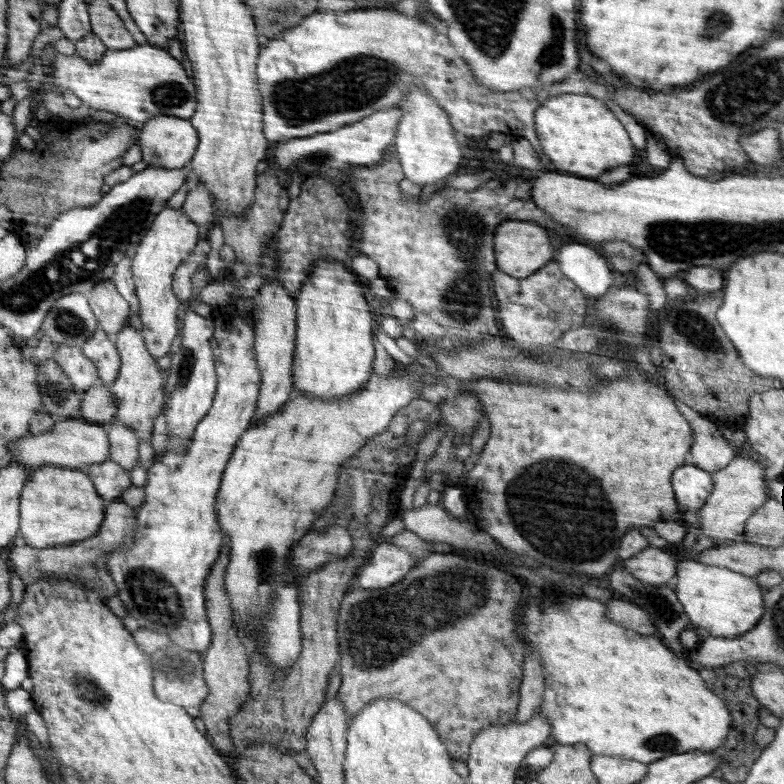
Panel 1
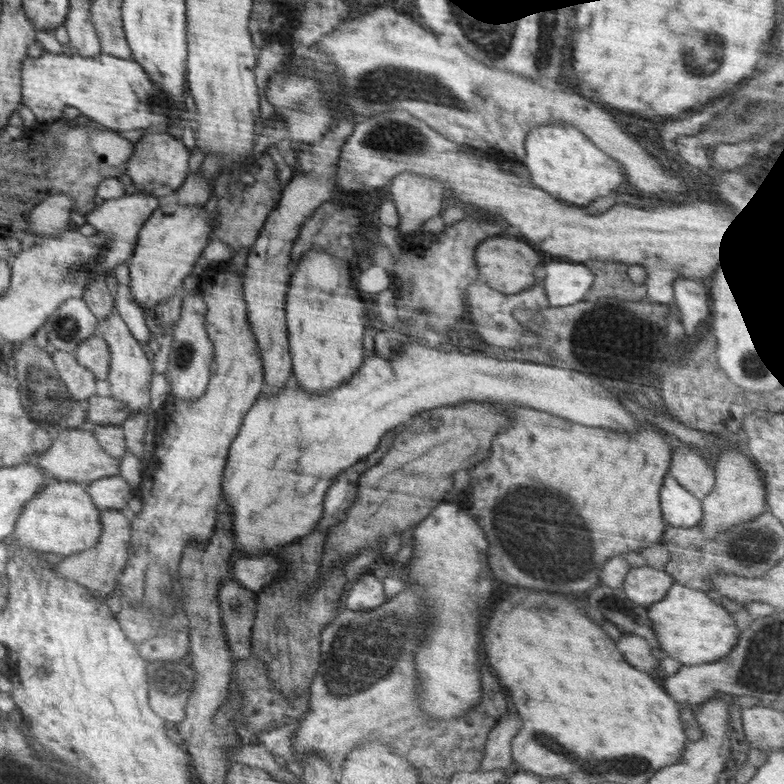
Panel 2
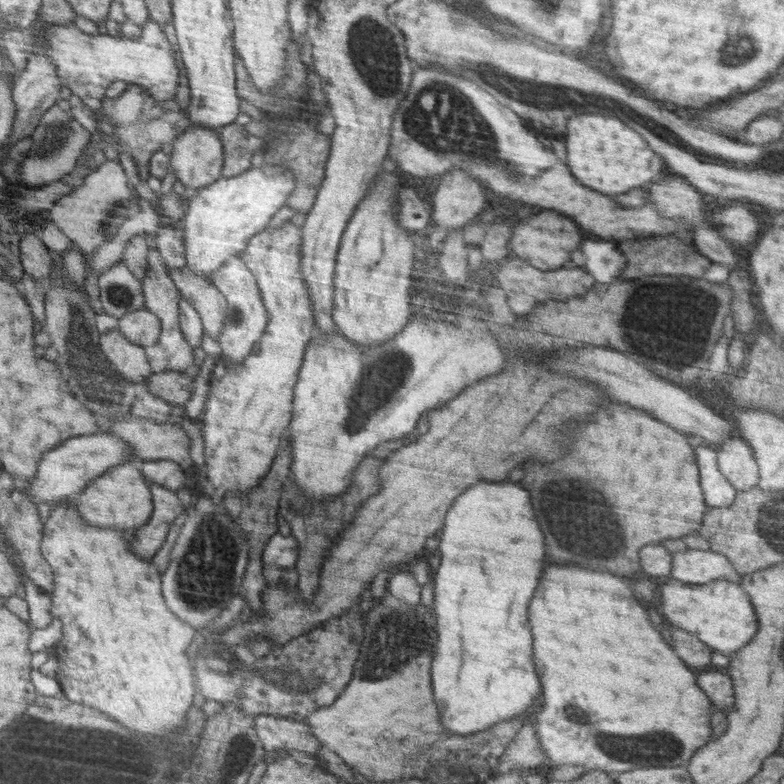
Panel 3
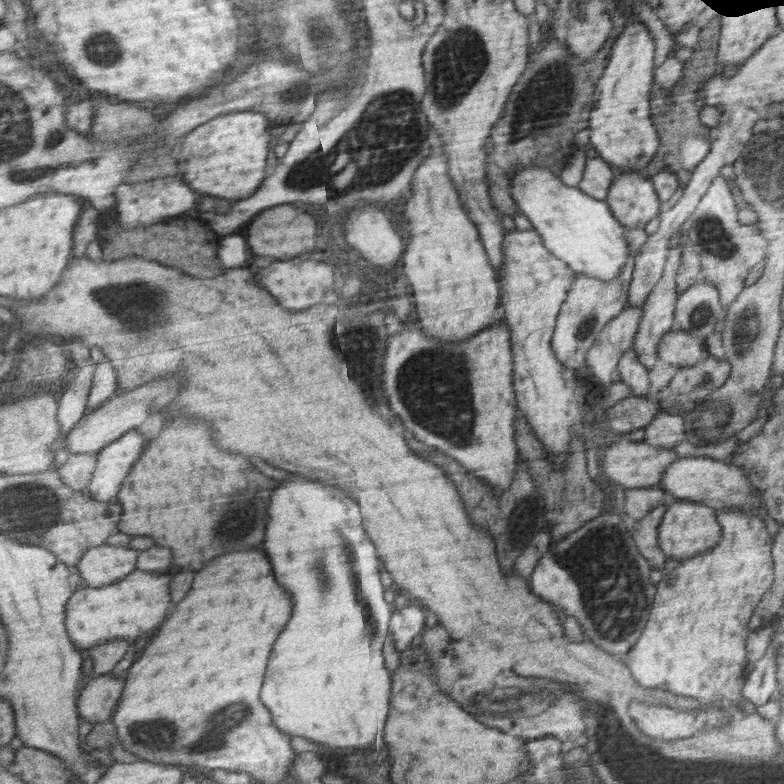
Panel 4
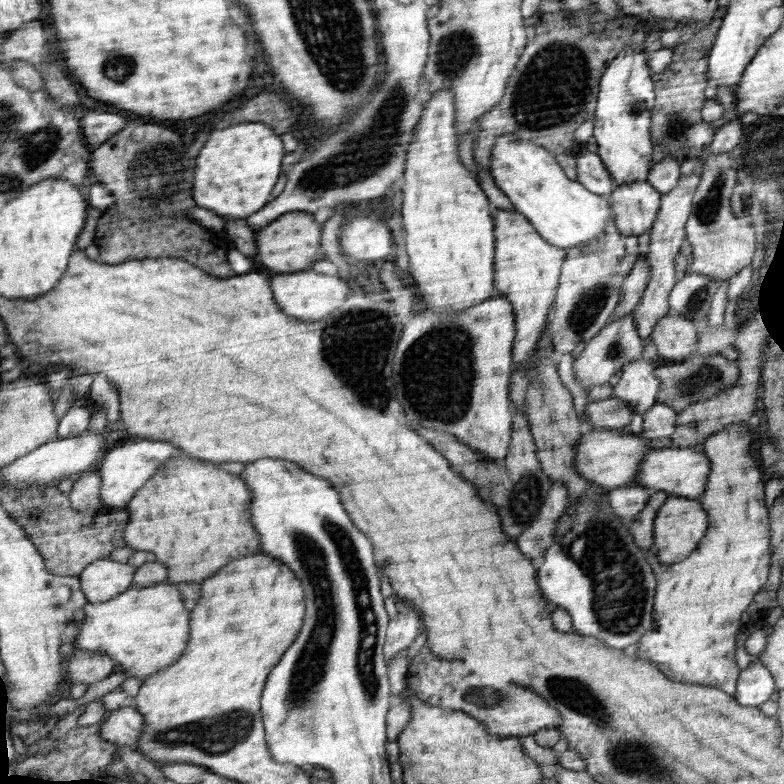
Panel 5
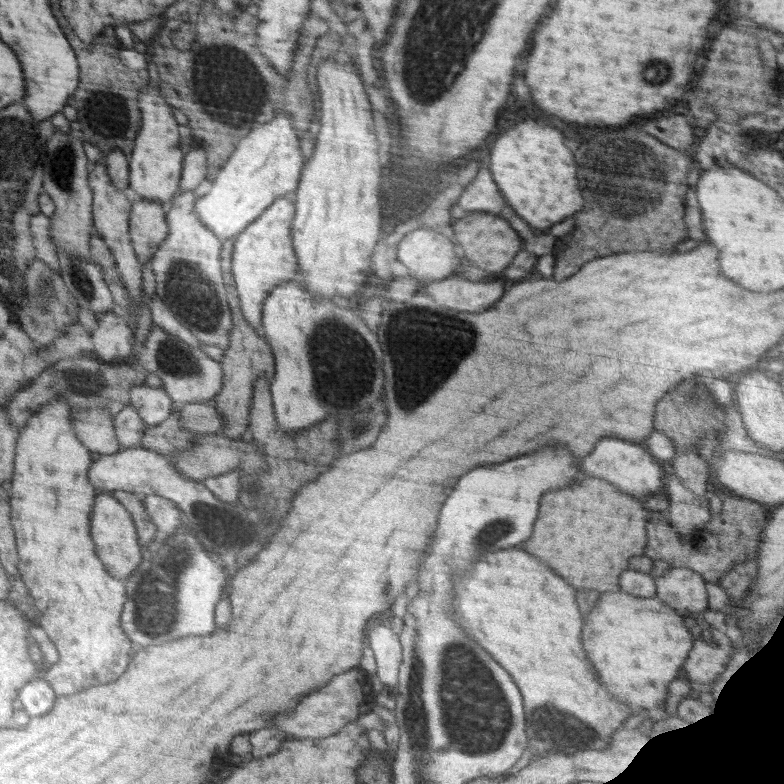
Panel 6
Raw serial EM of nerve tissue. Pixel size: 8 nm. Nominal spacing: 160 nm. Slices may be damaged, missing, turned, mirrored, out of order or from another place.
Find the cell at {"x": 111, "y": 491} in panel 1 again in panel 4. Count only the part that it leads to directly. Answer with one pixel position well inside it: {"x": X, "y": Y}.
{"x": 638, "y": 500}

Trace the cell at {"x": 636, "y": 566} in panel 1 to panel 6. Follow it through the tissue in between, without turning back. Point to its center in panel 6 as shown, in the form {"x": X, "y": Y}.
{"x": 683, "y": 590}

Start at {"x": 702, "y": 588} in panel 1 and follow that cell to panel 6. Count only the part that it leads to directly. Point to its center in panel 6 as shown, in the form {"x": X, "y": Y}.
{"x": 637, "y": 645}

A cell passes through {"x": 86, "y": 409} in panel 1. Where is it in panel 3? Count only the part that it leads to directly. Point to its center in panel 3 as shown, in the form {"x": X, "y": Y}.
{"x": 176, "y": 387}

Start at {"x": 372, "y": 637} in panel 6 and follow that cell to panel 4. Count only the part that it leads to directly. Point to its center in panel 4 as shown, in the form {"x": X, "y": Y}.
{"x": 405, "y": 626}

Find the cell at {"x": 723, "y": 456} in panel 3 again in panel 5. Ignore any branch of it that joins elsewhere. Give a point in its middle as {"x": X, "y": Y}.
{"x": 85, "y": 497}

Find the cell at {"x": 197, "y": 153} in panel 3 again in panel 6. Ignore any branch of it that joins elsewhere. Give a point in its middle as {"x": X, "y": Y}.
{"x": 148, "y": 224}

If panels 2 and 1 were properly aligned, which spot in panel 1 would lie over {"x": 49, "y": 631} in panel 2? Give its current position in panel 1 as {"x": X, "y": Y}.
{"x": 63, "y": 623}

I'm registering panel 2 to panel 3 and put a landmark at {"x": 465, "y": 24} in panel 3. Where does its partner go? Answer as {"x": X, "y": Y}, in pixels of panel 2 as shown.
{"x": 417, "y": 46}

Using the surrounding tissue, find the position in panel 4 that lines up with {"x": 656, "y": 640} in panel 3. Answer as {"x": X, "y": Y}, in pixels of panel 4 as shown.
{"x": 154, "y": 633}

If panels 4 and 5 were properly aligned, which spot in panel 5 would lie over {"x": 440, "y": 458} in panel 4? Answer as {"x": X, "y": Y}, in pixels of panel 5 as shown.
{"x": 439, "y": 450}

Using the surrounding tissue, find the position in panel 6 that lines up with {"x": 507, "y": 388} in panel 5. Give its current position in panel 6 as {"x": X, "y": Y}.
{"x": 276, "y": 388}

